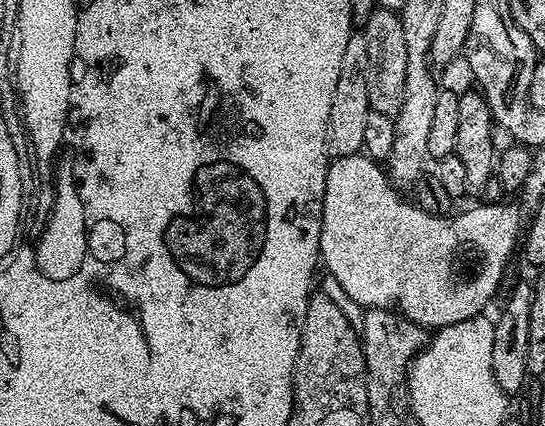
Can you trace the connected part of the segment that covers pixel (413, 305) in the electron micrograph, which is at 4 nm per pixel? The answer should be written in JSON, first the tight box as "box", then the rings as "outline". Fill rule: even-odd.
{"box":[317,153,521,332],"outline":[[[366,153],[350,154],[344,158],[334,159],[328,165],[327,175],[325,176],[325,196],[323,197],[323,215],[321,216],[321,236],[317,243],[317,254],[327,265],[327,270],[331,273],[331,278],[340,287],[338,288],[342,294],[349,296],[349,300],[353,300],[357,305],[370,308],[372,310],[387,310],[390,312],[398,312],[407,321],[413,323],[428,332],[440,330],[442,326],[449,324],[457,324],[461,320],[469,320],[470,318],[480,317],[484,313],[483,310],[491,302],[491,297],[499,290],[499,285],[503,282],[503,273],[507,270],[507,261],[511,258],[511,253],[516,253],[517,247],[521,242],[521,222],[519,226],[519,210],[518,205],[507,206],[508,204],[500,204],[498,202],[488,202],[486,204],[478,204],[472,210],[467,210],[464,214],[458,212],[452,213],[450,216],[436,216],[425,212],[414,201],[408,200],[403,202],[403,198],[399,194],[394,182],[387,177],[386,169],[380,163],[374,162],[368,158]]]}

